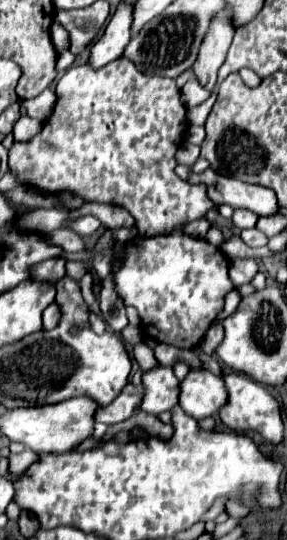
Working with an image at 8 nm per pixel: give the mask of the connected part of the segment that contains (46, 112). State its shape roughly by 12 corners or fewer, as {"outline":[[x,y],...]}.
{"outline":[[45,89],[29,101],[19,101],[21,111],[45,121],[55,107],[55,93]]}

